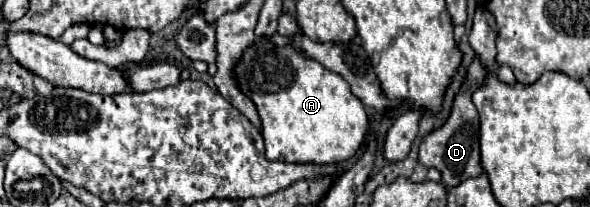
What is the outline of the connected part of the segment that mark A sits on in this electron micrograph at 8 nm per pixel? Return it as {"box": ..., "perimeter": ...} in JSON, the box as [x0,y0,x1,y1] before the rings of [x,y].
{"box":[234,37,368,163],"perimeter":[[[270,37],[256,39],[238,59],[234,67],[234,77],[240,91],[250,97],[258,109],[262,119],[262,135],[266,145],[266,157],[270,161],[286,161],[286,163],[342,163],[350,159],[362,145],[364,135],[368,131],[368,115],[360,99],[356,99],[348,87],[348,83],[324,69],[318,61],[304,57],[292,45],[276,47]]]}

